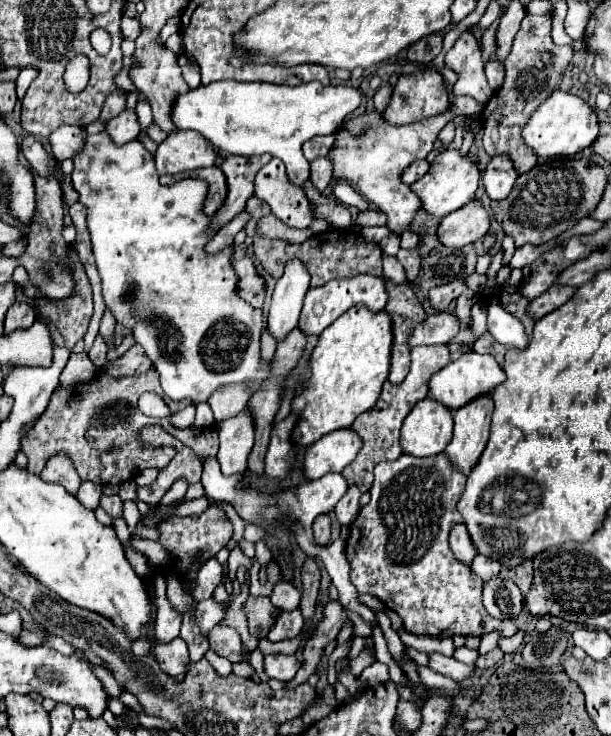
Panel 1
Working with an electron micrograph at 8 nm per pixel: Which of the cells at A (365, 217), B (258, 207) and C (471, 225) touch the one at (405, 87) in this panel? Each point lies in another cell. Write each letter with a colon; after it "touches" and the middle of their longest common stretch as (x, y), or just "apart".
A: apart
B: apart
C: apart

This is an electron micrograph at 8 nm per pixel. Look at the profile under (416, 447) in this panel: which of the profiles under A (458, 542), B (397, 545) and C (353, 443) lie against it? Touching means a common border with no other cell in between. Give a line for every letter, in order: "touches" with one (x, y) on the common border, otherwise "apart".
A: apart
B: touches (422, 456)
C: apart

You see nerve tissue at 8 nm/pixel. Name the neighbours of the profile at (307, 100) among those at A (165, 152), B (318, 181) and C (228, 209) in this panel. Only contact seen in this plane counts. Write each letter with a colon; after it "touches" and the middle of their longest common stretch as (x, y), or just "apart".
A: touches (202, 136)
B: touches (309, 171)
C: touches (248, 156)

